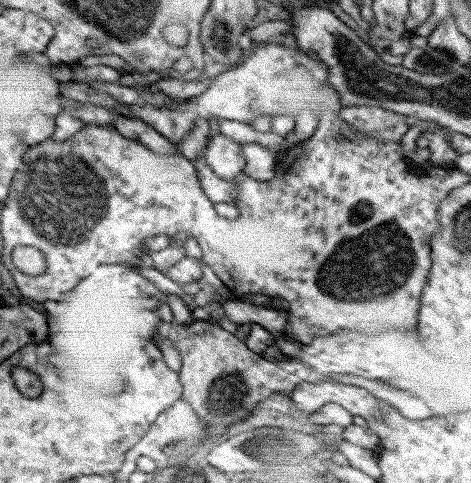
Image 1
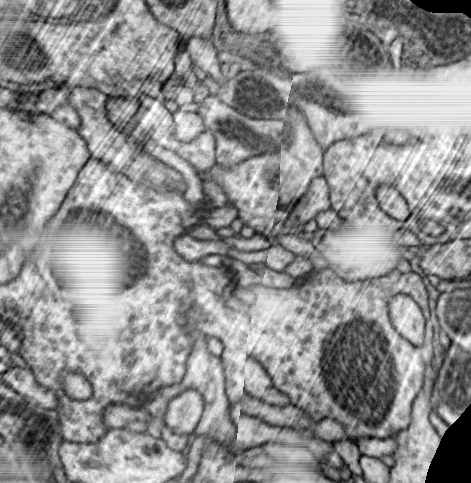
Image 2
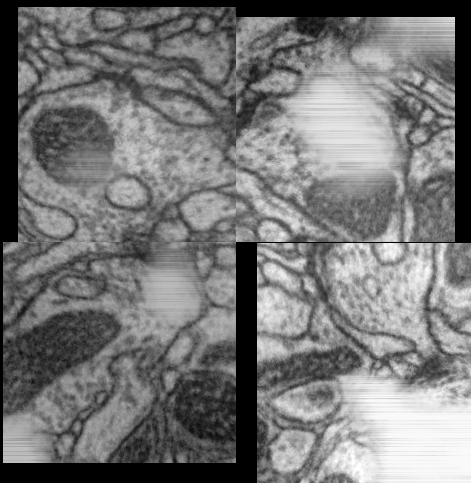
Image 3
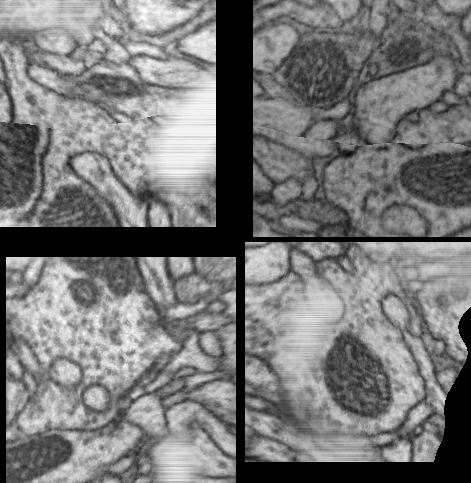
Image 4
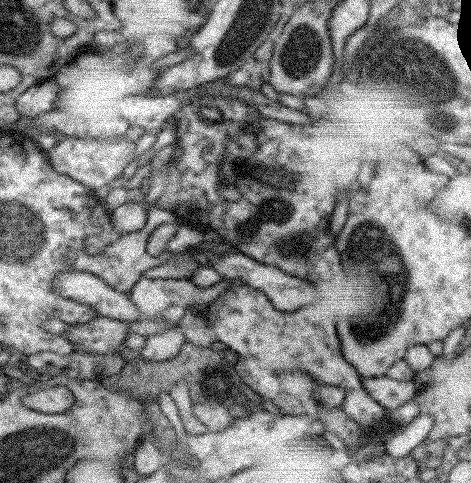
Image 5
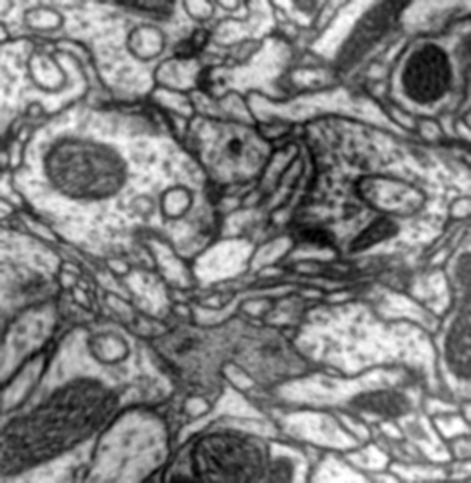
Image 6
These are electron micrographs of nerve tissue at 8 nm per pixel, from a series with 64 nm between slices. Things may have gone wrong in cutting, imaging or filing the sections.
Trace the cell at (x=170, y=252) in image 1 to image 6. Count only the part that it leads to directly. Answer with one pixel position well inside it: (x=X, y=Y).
(x=152, y=295)

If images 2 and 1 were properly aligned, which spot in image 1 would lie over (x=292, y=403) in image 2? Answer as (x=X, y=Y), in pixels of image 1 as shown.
(x=116, y=129)

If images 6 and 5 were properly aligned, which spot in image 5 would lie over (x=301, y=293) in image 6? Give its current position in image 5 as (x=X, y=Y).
(x=210, y=276)

